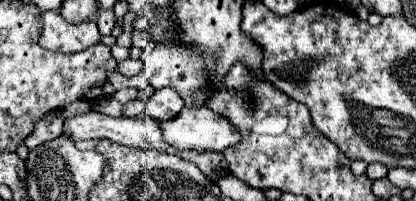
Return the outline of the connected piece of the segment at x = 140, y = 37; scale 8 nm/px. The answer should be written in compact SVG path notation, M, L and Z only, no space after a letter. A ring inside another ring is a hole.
M133 28L132 46L145 50L151 42L153 42L153 38L151 38L151 32L149 30L137 30L137 28Z

